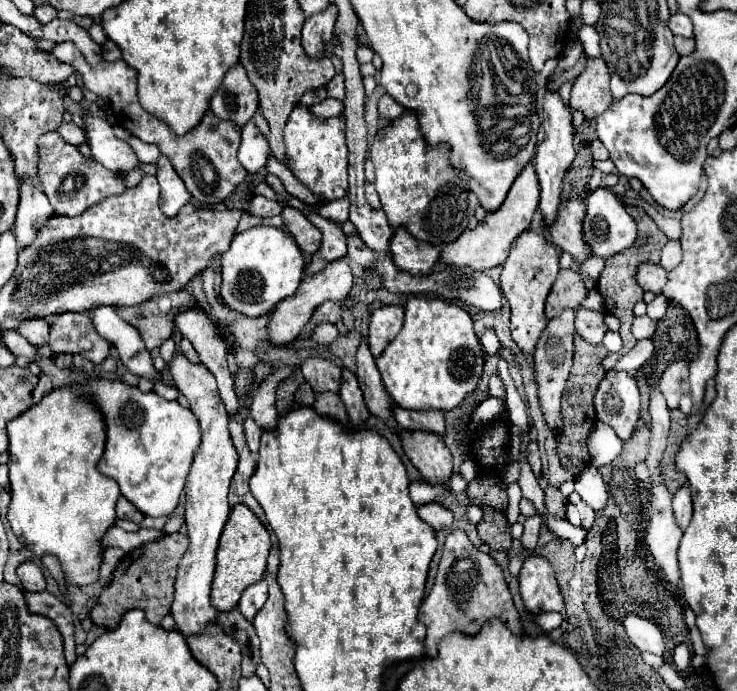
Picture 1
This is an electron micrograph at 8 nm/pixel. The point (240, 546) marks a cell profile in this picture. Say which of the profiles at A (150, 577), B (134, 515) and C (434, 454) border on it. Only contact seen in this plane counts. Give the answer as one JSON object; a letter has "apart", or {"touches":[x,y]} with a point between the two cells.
{"A":"apart","B":"apart","C":"apart"}

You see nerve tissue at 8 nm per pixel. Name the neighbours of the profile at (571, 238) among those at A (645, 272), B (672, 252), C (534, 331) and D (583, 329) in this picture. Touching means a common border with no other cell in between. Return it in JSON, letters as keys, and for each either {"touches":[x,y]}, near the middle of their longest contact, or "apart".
{"A":"apart","B":"apart","C":{"touches":[552,242]},"D":"apart"}

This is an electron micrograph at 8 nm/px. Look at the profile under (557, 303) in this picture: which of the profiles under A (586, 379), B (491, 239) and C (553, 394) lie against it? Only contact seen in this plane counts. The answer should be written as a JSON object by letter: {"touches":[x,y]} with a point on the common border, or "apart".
{"A":"apart","B":"apart","C":{"touches":[561,312]}}

